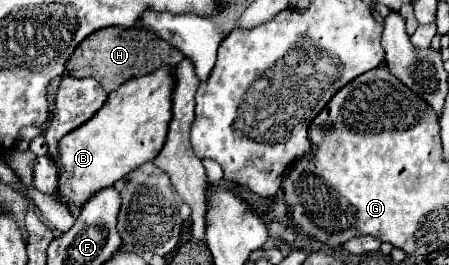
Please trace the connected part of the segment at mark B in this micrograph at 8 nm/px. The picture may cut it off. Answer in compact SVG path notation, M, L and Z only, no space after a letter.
M167 65L151 75L129 79L117 91L109 93L107 103L99 109L95 119L89 119L61 139L61 159L57 163L59 193L81 207L93 193L115 185L135 167L155 159L165 143L167 127L173 117L173 85L173 67Z

